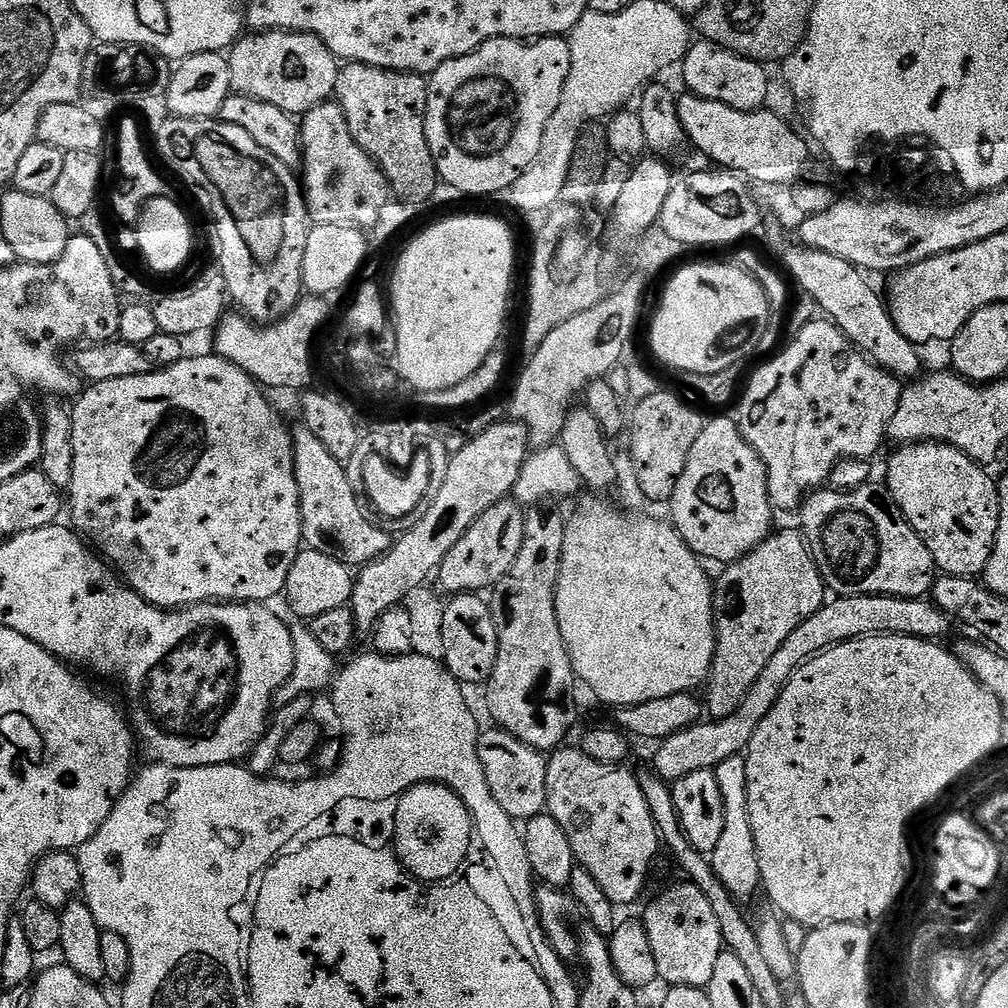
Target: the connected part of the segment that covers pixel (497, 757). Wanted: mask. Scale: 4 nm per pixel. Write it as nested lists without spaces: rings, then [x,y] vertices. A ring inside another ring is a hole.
[[[492,726],[489,732],[488,729],[481,731],[478,738],[478,758],[486,770],[486,782],[490,786],[490,794],[494,794],[498,806],[502,806],[502,810],[506,810],[506,814],[511,816],[513,820],[527,822],[530,818],[541,815],[547,809],[546,770],[548,762],[545,753],[526,746],[526,742],[514,738],[514,734],[504,731],[503,728]]]

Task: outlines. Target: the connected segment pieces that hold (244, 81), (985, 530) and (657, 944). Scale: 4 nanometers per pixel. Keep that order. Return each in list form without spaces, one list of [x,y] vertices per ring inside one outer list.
[[[273,30],[271,32],[244,34],[232,45],[227,53],[227,58],[230,66],[232,92],[240,92],[244,96],[258,98],[262,102],[270,102],[270,106],[278,106],[293,114],[303,114],[314,106],[331,101],[336,91],[338,74],[341,69],[336,55],[317,36],[311,36],[305,32]]]
[[[909,444],[896,451],[900,452],[888,460],[886,487],[910,526],[926,542],[933,565],[949,576],[979,577],[990,562],[998,534],[997,481],[991,480],[977,461],[950,444]]]
[[[683,883],[666,889],[657,900],[650,901],[648,909],[642,913],[642,919],[650,938],[650,950],[654,950],[654,963],[658,965],[659,979],[665,980],[665,985],[677,988],[707,989],[710,977],[714,974],[714,962],[718,962],[718,954],[725,951],[722,930],[710,902],[706,902],[706,894],[702,894],[696,884]]]

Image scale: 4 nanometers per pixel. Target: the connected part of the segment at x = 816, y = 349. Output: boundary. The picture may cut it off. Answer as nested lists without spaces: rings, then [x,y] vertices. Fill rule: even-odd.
[[[819,318],[820,320],[812,320],[796,337],[792,340],[789,348],[784,348],[777,354],[773,360],[768,360],[752,377],[748,380],[748,389],[744,392],[744,397],[740,400],[740,416],[738,415],[738,423],[740,432],[746,438],[746,442],[750,442],[750,446],[762,458],[762,462],[766,466],[766,474],[768,475],[768,497],[772,503],[773,509],[777,513],[792,512],[803,505],[809,495],[817,490],[823,489],[828,484],[828,479],[832,471],[839,466],[842,460],[866,460],[871,461],[872,455],[880,448],[880,443],[885,443],[888,435],[888,427],[890,426],[890,418],[894,418],[894,410],[898,410],[898,402],[900,401],[900,393],[902,384],[897,377],[888,372],[885,368],[879,368],[873,360],[868,359],[856,345],[849,342],[840,327],[832,323],[827,318]]]

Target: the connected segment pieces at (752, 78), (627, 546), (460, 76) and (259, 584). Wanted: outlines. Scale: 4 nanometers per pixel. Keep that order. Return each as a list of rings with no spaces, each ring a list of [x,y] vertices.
[[[701,39],[693,43],[684,55],[683,68],[684,84],[688,87],[685,89],[693,96],[722,102],[734,110],[743,112],[758,112],[767,105],[764,103],[768,100],[768,72],[761,61],[740,56],[736,52]]]
[[[604,498],[594,499],[598,500],[582,501],[580,509],[573,516],[567,517],[566,538],[562,542],[562,566],[556,587],[558,626],[562,630],[562,638],[566,642],[566,650],[570,654],[577,681],[583,687],[585,684],[602,703],[612,704],[613,709],[629,708],[635,704],[650,702],[654,698],[666,698],[670,694],[696,690],[699,684],[701,687],[707,681],[716,653],[716,613],[712,606],[713,577],[708,577],[701,557],[689,550],[686,542],[678,534],[675,524],[667,519],[655,520],[652,516],[631,516],[630,513],[607,504]]]
[[[542,36],[531,42],[487,40],[470,54],[454,58],[428,80],[426,102],[426,138],[436,163],[436,174],[452,188],[468,196],[488,196],[491,192],[511,189],[512,183],[538,158],[546,122],[562,102],[562,90],[570,74],[570,46],[567,39]]]
[[[215,354],[209,356],[192,356],[179,360],[176,364],[172,364],[169,368],[157,367],[151,372],[135,376],[134,378],[114,378],[110,382],[102,382],[101,384],[92,384],[84,393],[79,393],[80,401],[77,402],[76,408],[71,409],[72,414],[72,433],[74,434],[74,478],[70,495],[72,495],[72,521],[71,527],[93,549],[98,550],[99,555],[105,561],[114,565],[115,571],[126,581],[128,587],[133,588],[143,598],[148,600],[155,608],[188,608],[192,604],[207,604],[209,602],[227,602],[230,604],[258,604],[261,602],[272,602],[272,599],[283,593],[286,586],[286,578],[290,574],[290,566],[294,566],[296,556],[302,550],[302,522],[300,521],[300,495],[298,494],[298,482],[294,478],[294,454],[292,453],[292,433],[289,425],[284,425],[282,417],[276,413],[276,408],[267,400],[265,389],[253,380],[250,374],[246,374],[238,366],[234,366],[234,362],[224,360]]]

